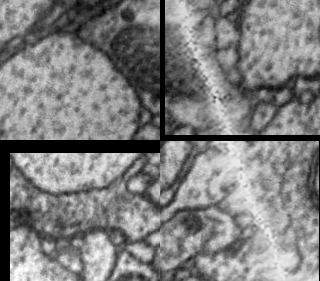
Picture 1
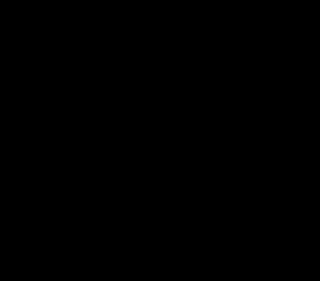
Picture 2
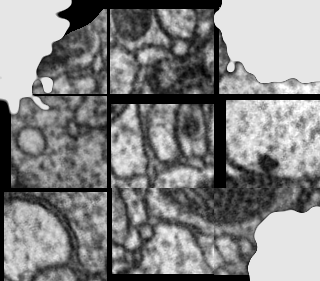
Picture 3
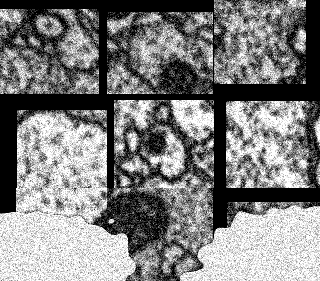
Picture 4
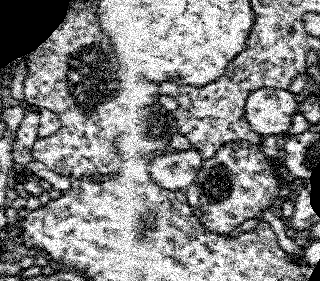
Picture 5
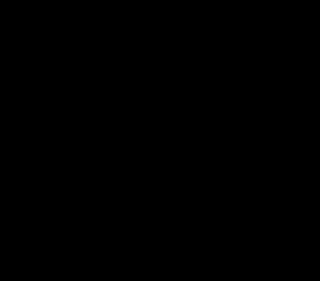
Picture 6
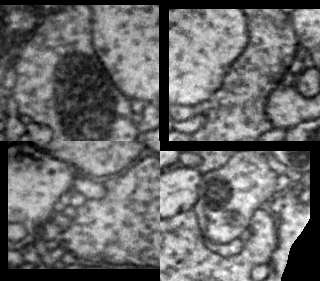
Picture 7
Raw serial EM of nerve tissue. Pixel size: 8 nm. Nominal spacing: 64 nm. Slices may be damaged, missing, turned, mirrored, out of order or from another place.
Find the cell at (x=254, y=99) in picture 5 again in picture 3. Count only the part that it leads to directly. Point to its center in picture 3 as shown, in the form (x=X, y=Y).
(x=176, y=18)

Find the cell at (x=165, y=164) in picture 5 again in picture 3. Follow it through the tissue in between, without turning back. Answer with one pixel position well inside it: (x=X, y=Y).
(x=122, y=141)

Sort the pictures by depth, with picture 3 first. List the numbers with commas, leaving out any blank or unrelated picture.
3, 1, 7, 4, 5

